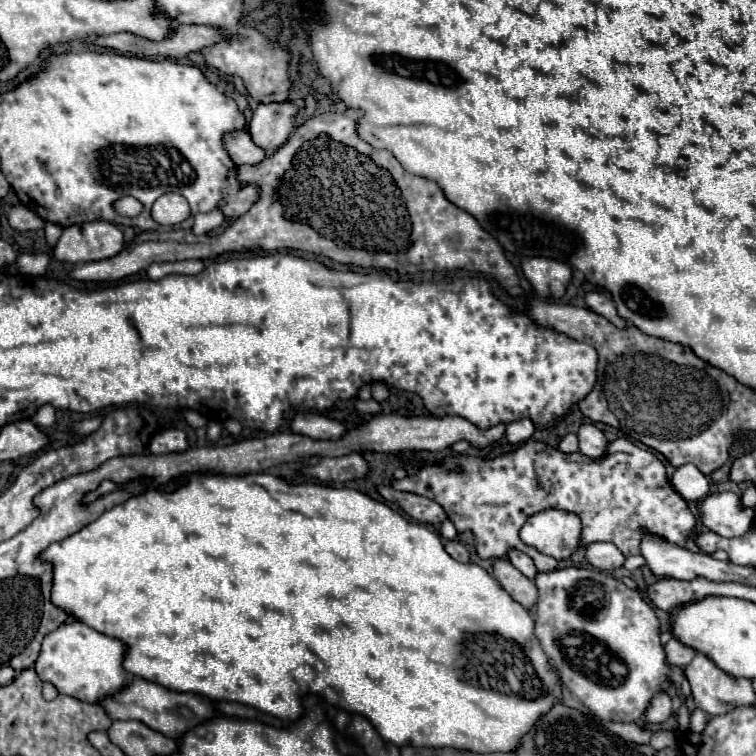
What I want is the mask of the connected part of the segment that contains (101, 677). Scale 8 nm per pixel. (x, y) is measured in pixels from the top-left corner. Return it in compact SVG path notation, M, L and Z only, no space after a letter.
M70 619L66 625L60 625L54 633L44 637L36 661L36 673L64 695L72 695L84 703L98 703L98 699L120 691L130 681L130 675L122 667L124 649L122 641Z

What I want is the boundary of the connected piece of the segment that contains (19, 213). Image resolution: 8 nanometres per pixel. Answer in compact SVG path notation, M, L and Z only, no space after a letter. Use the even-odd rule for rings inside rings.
M16 203L8 211L8 223L18 231L36 231L36 229L42 229L46 221L42 221L42 217L38 217L34 211Z

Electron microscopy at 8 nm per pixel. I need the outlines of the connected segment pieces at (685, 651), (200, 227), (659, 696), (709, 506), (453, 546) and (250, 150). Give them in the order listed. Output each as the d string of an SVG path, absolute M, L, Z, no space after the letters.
M674 637L666 643L664 649L666 649L666 663L668 663L670 667L674 667L674 665L686 667L686 665L694 659L694 655L696 655L694 649L682 645L682 643L680 643L678 639L674 639Z
M218 207L218 209L212 209L210 213L198 213L194 219L196 219L196 223L194 223L192 231L194 231L194 235L202 235L202 233L208 233L208 231L220 227L226 217L224 217L222 209Z
M660 691L652 697L648 709L646 709L646 721L648 723L662 723L672 715L672 701L668 697L668 693Z
M716 493L708 495L700 503L702 523L722 537L742 537L754 521L754 509L742 509L740 495L736 493Z
M454 539L454 541L446 541L446 551L456 559L456 561L460 561L460 563L468 563L468 559L470 559L470 553L468 553L468 549L458 541L458 539Z
M238 129L238 133L226 133L222 141L224 141L224 149L230 153L236 165L244 165L244 163L256 165L266 157L266 153L258 145L252 143L248 131L244 129Z

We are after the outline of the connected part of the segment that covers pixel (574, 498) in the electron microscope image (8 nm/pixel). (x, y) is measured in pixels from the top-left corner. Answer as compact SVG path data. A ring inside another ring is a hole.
M526 441L514 451L492 459L448 455L424 465L414 475L396 479L392 487L440 503L458 533L474 533L474 547L480 559L506 557L506 551L516 547L534 559L538 571L552 571L554 559L528 547L520 539L520 529L528 517L544 509L576 513L584 523L584 539L588 543L610 541L626 557L640 555L640 541L646 533L686 547L696 527L696 517L670 485L664 463L654 453L638 447L634 447L634 453L610 453L596 461L570 461L570 457L546 443Z

